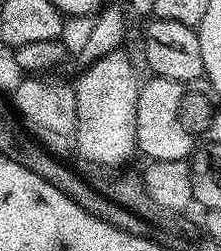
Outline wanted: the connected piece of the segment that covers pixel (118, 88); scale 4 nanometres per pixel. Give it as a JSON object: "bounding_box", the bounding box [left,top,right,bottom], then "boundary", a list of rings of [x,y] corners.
{"bounding_box":[74,49,140,167],"boundary":[[[119,49],[116,51],[109,51],[108,54],[100,57],[94,63],[89,64],[85,68],[86,72],[83,73],[79,79],[74,83],[74,92],[76,93],[76,141],[78,142],[77,154],[83,155],[81,158],[87,163],[103,163],[104,165],[112,165],[113,167],[125,164],[126,158],[130,154],[135,154],[138,138],[136,137],[136,105],[138,104],[138,88],[140,86],[140,78],[138,79],[138,71],[134,68],[134,63],[125,55],[125,50]]]}

